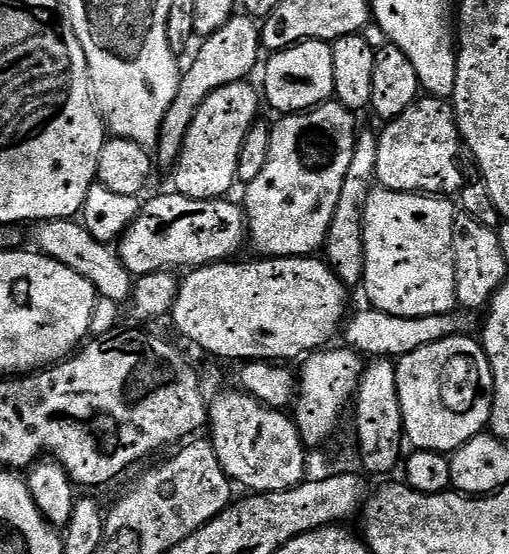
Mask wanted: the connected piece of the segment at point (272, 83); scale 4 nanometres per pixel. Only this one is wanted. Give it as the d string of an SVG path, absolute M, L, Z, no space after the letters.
M305 39L302 43L297 43L291 47L285 47L283 51L273 52L269 56L270 60L266 63L266 95L264 91L264 99L270 102L270 107L274 111L282 111L278 113L301 113L303 111L312 111L316 107L322 106L324 103L331 102L334 93L334 82L332 81L332 49L330 43L321 39Z

